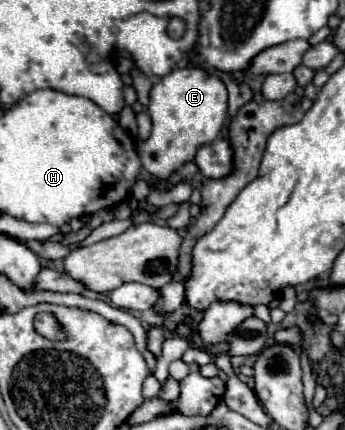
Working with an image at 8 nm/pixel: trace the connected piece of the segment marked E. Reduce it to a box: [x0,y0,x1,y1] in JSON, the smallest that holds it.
[136,68,228,182]

